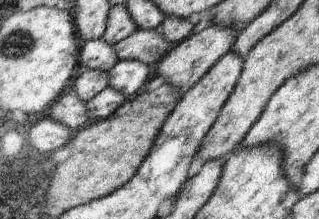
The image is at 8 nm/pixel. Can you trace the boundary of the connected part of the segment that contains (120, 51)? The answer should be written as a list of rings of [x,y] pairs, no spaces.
[[[138,29],[113,45],[120,61],[138,60],[150,67],[156,65],[172,47],[173,45],[168,44],[157,31]]]

